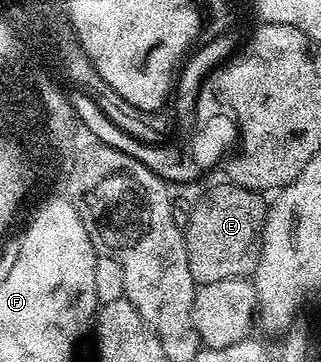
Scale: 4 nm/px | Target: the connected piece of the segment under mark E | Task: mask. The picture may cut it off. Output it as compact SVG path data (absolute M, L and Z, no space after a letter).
M223 184L214 186L200 202L193 204L189 225L183 229L186 259L197 286L218 283L222 279L251 278L260 262L268 205L257 190Z

